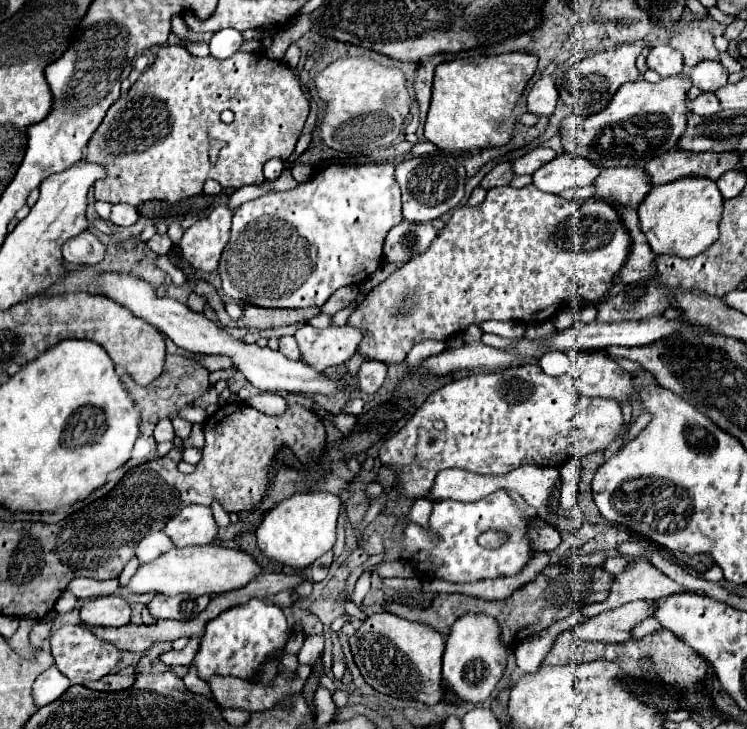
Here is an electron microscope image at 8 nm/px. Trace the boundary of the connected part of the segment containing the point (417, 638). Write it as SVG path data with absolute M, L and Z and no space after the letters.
M374 613L360 625L348 643L362 677L376 691L428 705L436 705L442 699L444 637L432 627L396 617L392 613Z

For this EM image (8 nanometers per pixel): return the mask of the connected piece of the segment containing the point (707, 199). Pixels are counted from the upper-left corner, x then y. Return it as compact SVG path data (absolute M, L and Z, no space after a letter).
M676 179L664 187L652 187L638 207L640 231L656 255L696 257L718 239L718 223L722 215L722 195L712 179Z

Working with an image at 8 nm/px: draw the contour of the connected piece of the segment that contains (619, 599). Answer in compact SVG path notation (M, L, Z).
M632 561L628 571L622 575L616 575L612 591L608 599L602 605L584 607L584 615L598 615L606 609L616 609L624 603L636 601L636 599L662 599L676 593L686 593L688 589L674 583L670 577L666 577L662 571L658 571L652 563L646 561Z

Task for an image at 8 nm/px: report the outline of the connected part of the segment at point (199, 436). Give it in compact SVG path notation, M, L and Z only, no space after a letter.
M196 423L196 425L192 427L190 437L184 439L182 445L184 445L184 447L186 447L186 445L192 445L192 447L196 447L196 449L202 449L202 447L204 447L204 433L202 433L202 425L200 425L200 423Z

